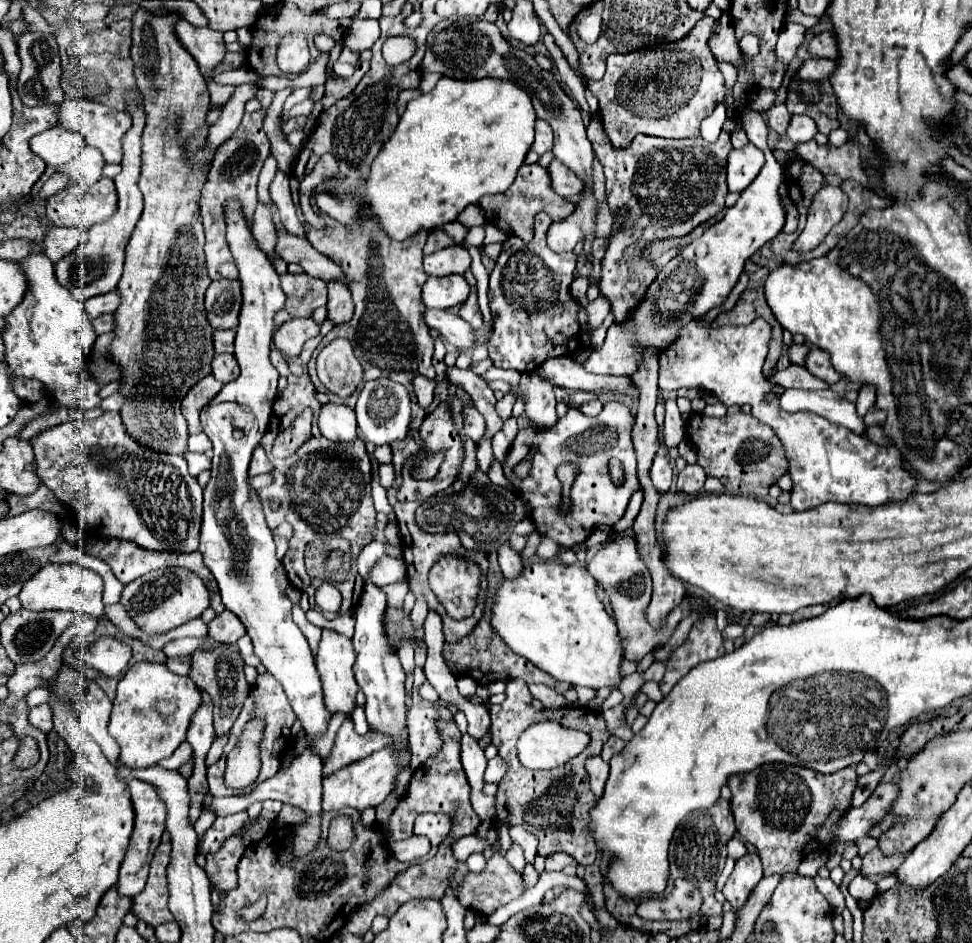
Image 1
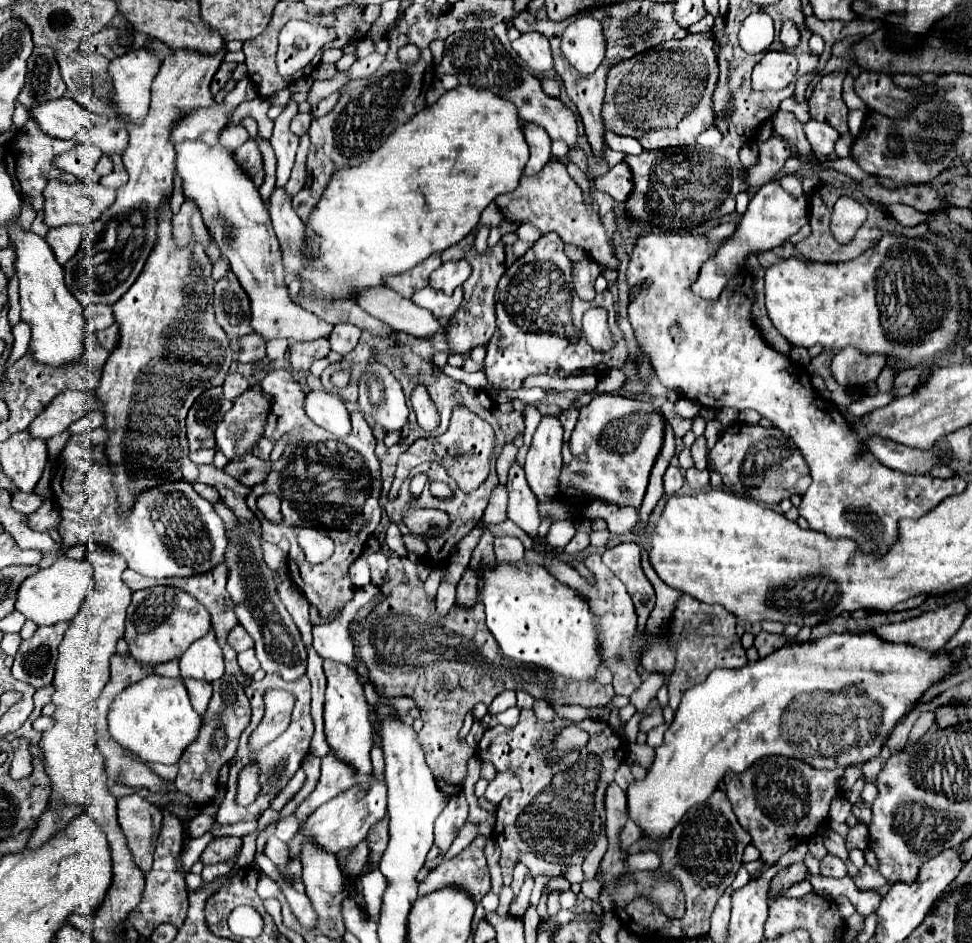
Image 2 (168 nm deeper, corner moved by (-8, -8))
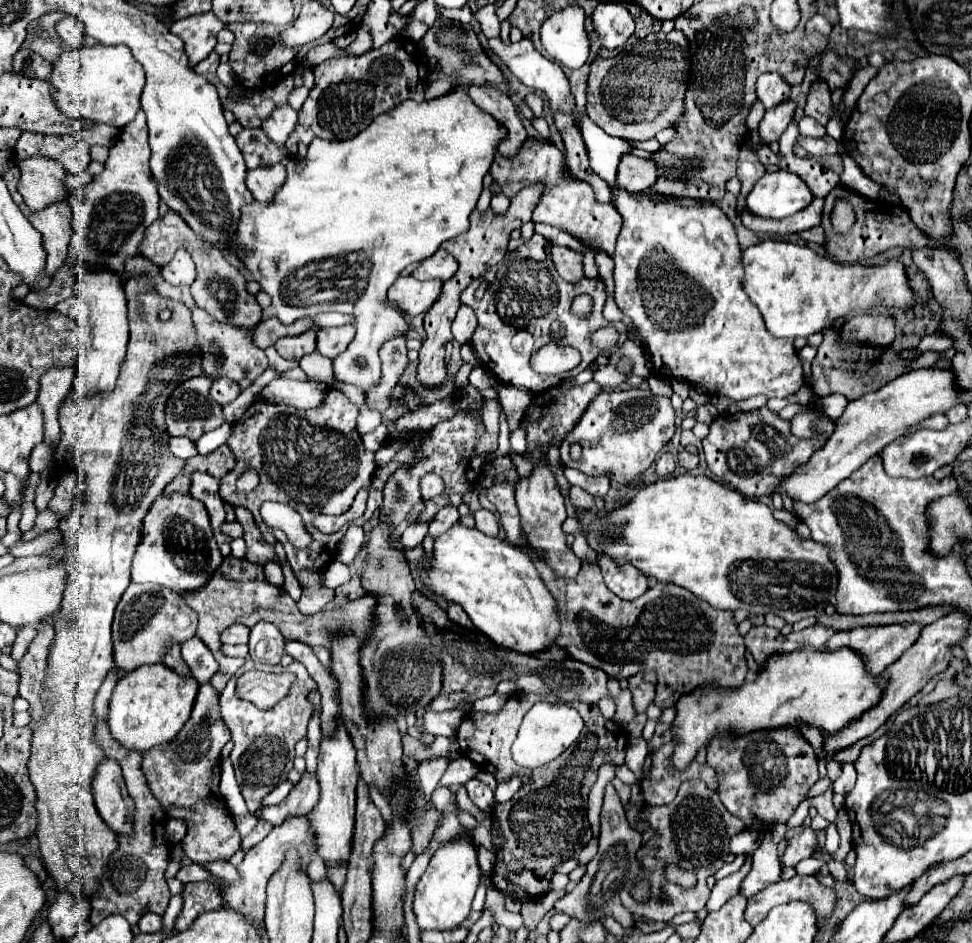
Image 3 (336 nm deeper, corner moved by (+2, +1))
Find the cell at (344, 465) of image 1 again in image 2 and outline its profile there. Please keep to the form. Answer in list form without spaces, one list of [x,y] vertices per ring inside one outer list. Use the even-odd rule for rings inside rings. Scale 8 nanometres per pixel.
[[[283,369],[269,371],[261,381],[261,387],[265,393],[273,393],[273,405],[267,417],[265,433],[259,439],[259,443],[253,447],[253,453],[261,459],[269,459],[269,453],[273,451],[275,443],[283,439],[289,431],[301,427],[303,433],[299,437],[291,437],[281,459],[273,463],[267,479],[255,485],[247,493],[247,507],[261,521],[265,541],[269,541],[269,533],[283,533],[283,537],[289,539],[291,551],[287,555],[287,569],[291,581],[303,591],[309,603],[319,607],[323,617],[329,617],[331,611],[343,609],[343,605],[353,597],[355,587],[347,579],[349,565],[361,555],[367,535],[373,533],[381,517],[381,507],[379,507],[381,475],[379,475],[379,461],[375,457],[377,441],[371,433],[371,427],[367,425],[365,417],[359,411],[353,413],[351,417],[353,429],[345,439],[337,439],[329,431],[317,427],[311,419],[307,419],[303,411],[301,387],[295,381],[291,381],[291,375]],[[263,493],[275,493],[281,499],[283,519],[279,525],[267,521],[263,513],[257,509],[255,501]],[[363,521],[369,521],[369,525],[363,531],[357,531]],[[297,527],[311,527],[329,535],[337,547],[331,559],[319,565],[307,563],[303,551],[297,545],[297,537],[295,537]]]

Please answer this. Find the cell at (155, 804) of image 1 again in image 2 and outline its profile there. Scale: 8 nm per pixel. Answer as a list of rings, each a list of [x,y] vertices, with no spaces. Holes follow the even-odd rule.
[[[133,793],[123,795],[117,801],[117,815],[119,827],[127,837],[135,863],[143,873],[147,873],[153,863],[153,849],[155,849],[153,845],[163,819],[161,811],[143,797],[139,797],[137,793]]]

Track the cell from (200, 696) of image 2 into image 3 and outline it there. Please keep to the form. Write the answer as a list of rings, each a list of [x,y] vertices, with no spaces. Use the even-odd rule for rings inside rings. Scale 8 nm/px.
[[[173,644],[169,650],[167,650],[167,656],[165,656],[165,666],[169,666],[171,670],[175,670],[177,674],[181,676],[191,676],[189,674],[189,666],[183,662],[181,654],[179,654],[179,644]]]

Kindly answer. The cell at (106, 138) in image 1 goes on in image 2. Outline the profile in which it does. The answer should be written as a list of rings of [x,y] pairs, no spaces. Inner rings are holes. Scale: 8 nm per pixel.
[[[59,97],[51,99],[45,103],[39,103],[29,109],[29,117],[37,123],[37,127],[55,139],[71,139],[75,143],[91,143],[99,147],[103,153],[123,153],[129,143],[129,135],[123,123],[115,121],[115,117],[105,117],[105,115],[95,115],[81,105],[77,105],[71,97]]]

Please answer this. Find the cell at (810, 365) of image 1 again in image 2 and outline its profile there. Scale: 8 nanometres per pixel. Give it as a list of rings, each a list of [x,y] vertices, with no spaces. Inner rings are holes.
[[[845,347],[833,357],[831,371],[837,383],[845,387],[855,387],[877,381],[885,363],[887,357],[881,353],[863,355],[863,351],[859,351],[857,347]]]

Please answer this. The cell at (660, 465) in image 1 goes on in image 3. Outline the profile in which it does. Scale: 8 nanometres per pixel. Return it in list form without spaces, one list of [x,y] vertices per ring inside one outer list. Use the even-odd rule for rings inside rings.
[[[663,454],[663,456],[657,460],[655,468],[657,468],[659,478],[671,476],[671,474],[673,474],[673,470],[675,470],[675,460],[673,460],[673,454]]]

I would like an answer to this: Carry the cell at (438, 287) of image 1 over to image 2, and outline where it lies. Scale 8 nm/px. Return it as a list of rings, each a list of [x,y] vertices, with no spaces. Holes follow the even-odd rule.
[[[425,287],[425,289],[415,291],[413,297],[411,297],[411,301],[415,305],[431,311],[437,319],[449,319],[459,309],[461,299],[463,299],[461,287],[455,289],[451,295],[447,295],[443,291],[435,291],[431,287]]]

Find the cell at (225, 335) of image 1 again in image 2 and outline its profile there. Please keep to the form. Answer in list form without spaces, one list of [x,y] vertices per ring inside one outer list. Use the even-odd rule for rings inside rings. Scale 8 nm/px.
[[[249,333],[241,337],[241,353],[237,357],[239,363],[253,363],[265,357],[265,339],[257,333]]]

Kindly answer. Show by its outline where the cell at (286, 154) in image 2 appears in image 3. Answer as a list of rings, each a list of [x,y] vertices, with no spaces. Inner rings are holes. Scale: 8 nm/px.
[[[289,104],[287,106],[279,106],[271,118],[267,118],[261,126],[261,130],[267,134],[267,138],[275,144],[275,146],[285,146],[291,130],[295,130],[297,126],[297,110],[293,110]]]

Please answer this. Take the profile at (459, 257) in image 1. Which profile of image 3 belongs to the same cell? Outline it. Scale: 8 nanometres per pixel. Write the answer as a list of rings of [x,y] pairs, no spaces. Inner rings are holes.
[[[439,248],[431,258],[423,260],[421,266],[411,274],[417,280],[449,280],[457,272],[457,260],[443,248]]]

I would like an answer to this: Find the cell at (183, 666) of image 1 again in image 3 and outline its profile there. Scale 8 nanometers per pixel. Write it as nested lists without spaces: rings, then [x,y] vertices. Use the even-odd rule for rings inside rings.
[[[197,636],[181,642],[181,656],[191,668],[191,674],[199,684],[209,682],[209,678],[219,670],[219,664],[213,658],[211,650]]]

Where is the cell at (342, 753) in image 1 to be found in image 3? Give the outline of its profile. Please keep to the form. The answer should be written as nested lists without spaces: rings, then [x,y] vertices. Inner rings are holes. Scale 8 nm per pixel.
[[[305,772],[283,802],[279,802],[277,806],[267,806],[261,810],[261,818],[269,820],[271,824],[277,826],[289,814],[307,814],[317,804],[319,794],[321,794],[321,790],[317,786],[317,774]]]

